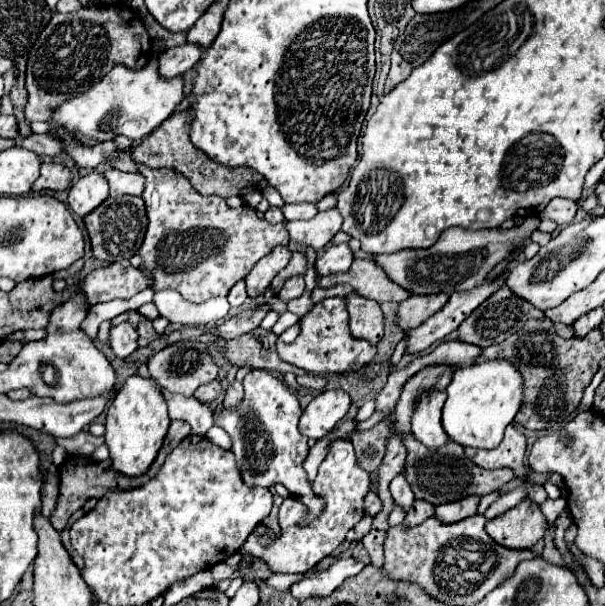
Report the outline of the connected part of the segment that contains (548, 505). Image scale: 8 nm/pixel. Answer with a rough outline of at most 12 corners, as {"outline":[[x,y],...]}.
{"outline":[[548,499],[540,505],[548,523],[566,509],[566,499]]}

